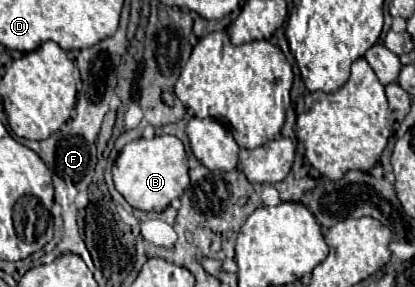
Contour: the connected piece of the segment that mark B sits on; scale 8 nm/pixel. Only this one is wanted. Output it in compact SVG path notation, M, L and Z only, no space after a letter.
M158 135L152 139L136 139L126 143L112 167L112 177L116 191L134 209L162 213L172 199L180 197L190 185L182 141L174 135Z

